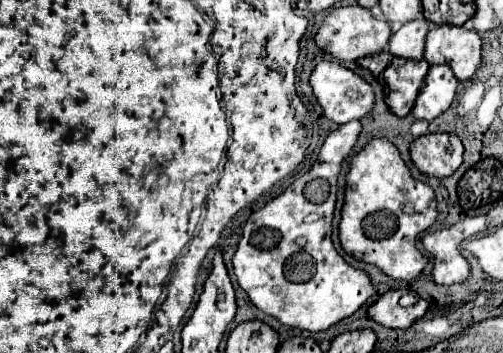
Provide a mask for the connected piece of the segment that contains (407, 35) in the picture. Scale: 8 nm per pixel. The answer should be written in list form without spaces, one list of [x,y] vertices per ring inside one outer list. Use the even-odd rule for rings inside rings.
[[[420,17],[416,21],[410,21],[402,25],[388,43],[388,51],[396,57],[406,57],[406,59],[422,59],[424,57],[424,43],[426,43],[426,33],[430,31],[430,23]]]

